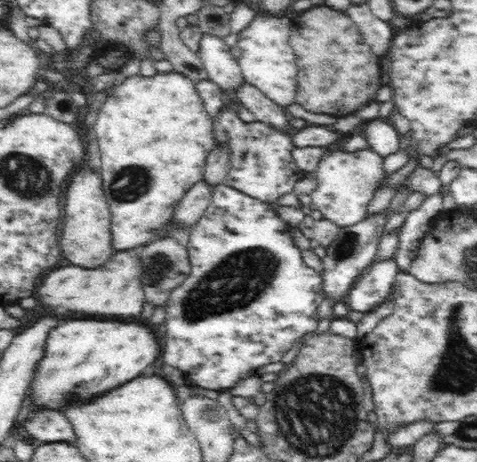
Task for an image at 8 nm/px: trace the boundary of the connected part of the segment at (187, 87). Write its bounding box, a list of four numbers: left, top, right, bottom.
[94,70,216,251]

